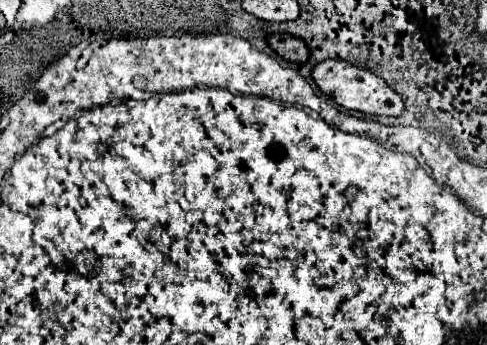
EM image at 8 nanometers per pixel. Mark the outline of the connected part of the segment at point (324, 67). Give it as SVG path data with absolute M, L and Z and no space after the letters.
M324 60L312 70L312 78L318 84L318 88L334 98L336 104L348 108L348 110L358 110L364 114L382 114L382 116L400 116L406 106L400 100L400 94L396 94L382 78L372 74L370 70L352 66L350 62L344 60Z

